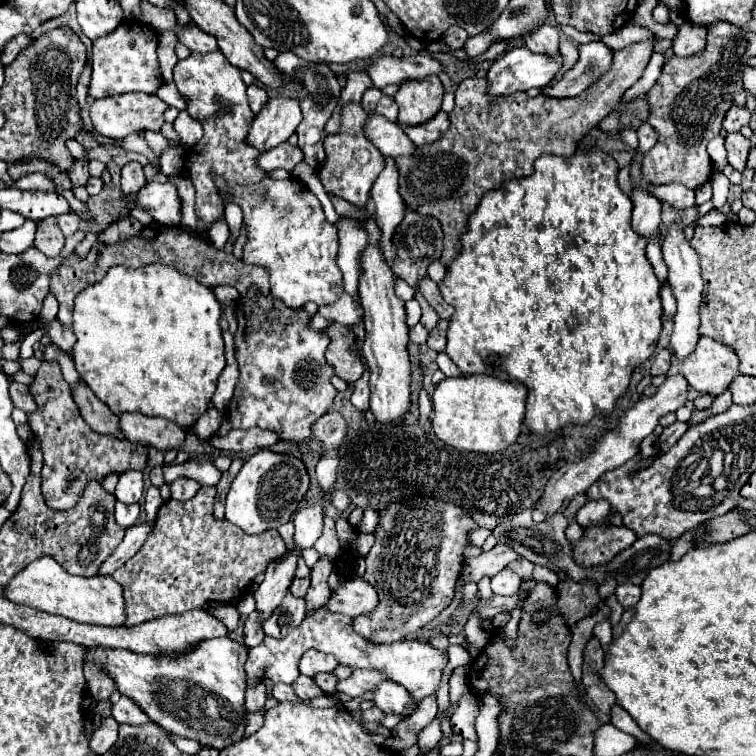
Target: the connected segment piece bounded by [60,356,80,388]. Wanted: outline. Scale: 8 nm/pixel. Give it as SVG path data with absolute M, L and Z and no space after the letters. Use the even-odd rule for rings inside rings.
M62 356L62 358L60 358L60 364L62 364L62 374L64 374L66 382L70 384L70 388L76 388L78 382L80 382L80 376L78 376L72 360L70 360L68 356Z

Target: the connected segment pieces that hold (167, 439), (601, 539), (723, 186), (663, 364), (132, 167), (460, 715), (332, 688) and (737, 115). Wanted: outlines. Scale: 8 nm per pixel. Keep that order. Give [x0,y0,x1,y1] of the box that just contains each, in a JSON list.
[[120,414,186,452],[574,526,636,566],[712,172,730,208],[652,348,670,376],[122,160,146,194],[450,692,479,742],[314,674,336,694],[724,106,750,133]]

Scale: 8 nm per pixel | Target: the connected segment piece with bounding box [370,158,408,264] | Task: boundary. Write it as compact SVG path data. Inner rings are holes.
M386 158L386 166L380 172L380 176L374 180L370 198L376 204L374 220L380 228L380 250L384 256L384 262L394 264L396 262L396 246L394 246L394 234L396 226L404 220L404 214L408 212L408 206L404 206L404 200L398 192L398 170L396 160Z

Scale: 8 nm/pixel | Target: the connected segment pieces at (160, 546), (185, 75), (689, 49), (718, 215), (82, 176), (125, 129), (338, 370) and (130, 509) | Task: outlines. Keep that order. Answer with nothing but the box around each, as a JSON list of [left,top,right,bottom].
[[112,487,286,626],[174,52,342,308],[672,22,706,58],[698,209,727,226],[67,160,90,186],[90,92,166,140],[322,322,364,382],[116,502,140,528]]

